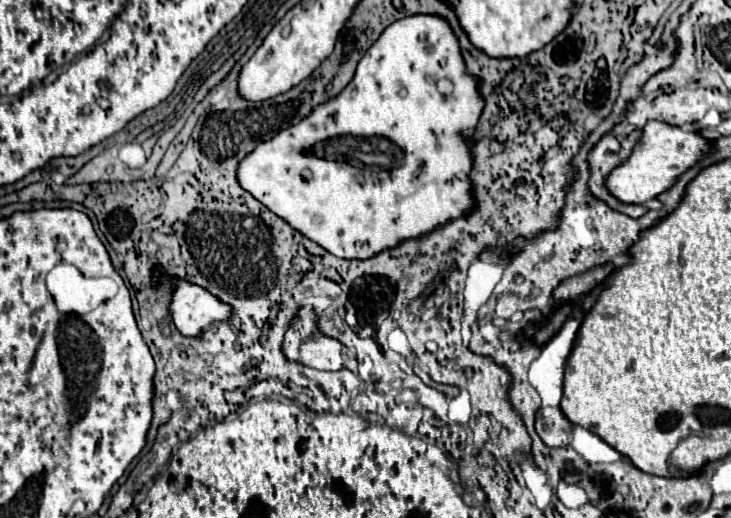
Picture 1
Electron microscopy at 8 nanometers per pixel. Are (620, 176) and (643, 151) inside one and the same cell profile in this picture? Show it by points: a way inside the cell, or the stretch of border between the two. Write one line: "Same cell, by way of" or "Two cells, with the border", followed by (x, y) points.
Same cell, by way of (640, 171)

